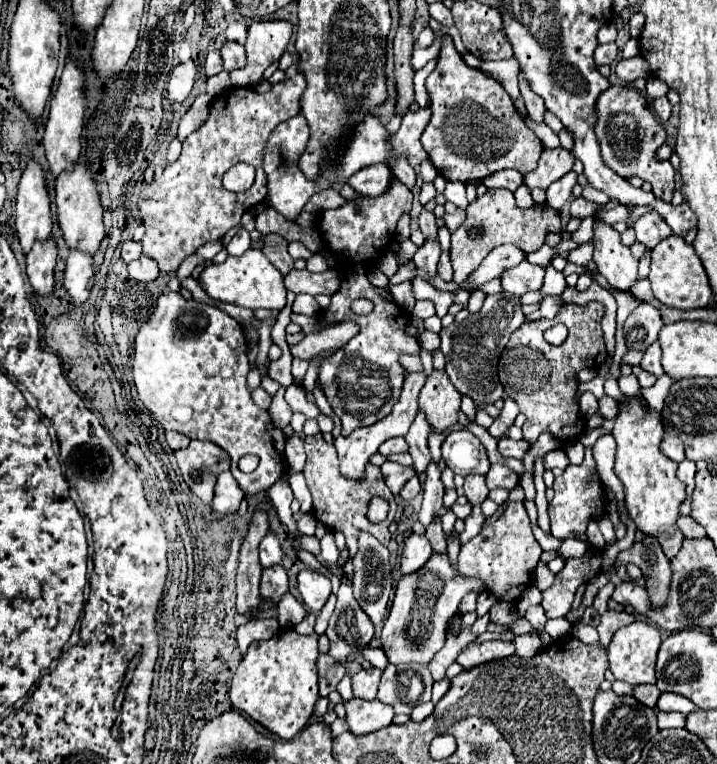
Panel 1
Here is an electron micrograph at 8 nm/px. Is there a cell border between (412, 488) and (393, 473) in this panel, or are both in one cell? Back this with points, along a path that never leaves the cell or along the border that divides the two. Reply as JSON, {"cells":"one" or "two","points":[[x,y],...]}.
{"cells":"two","points":[[399,496],[402,487],[414,475],[417,474]]}

